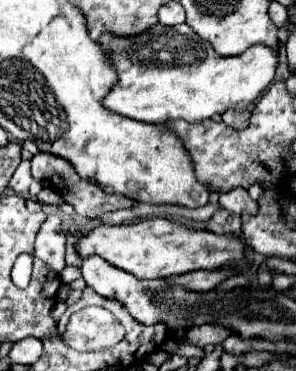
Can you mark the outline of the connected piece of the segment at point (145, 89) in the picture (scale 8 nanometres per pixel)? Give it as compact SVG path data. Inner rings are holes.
M154 24L138 36L106 32L98 38L98 44L118 74L118 82L110 88L106 98L102 98L102 104L110 112L146 124L166 124L170 120L194 124L230 108L250 108L260 92L274 80L278 64L276 54L260 44L240 56L218 56L188 24Z

